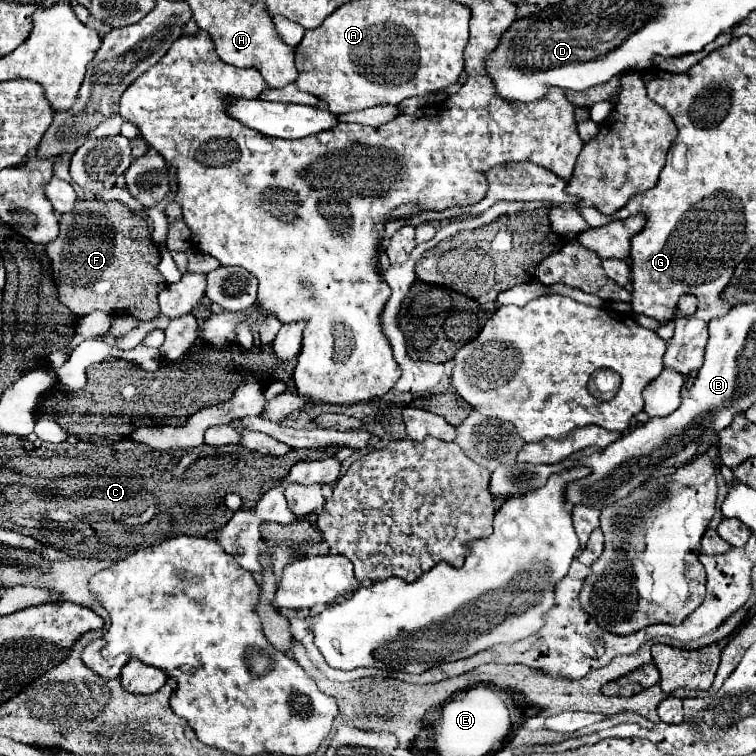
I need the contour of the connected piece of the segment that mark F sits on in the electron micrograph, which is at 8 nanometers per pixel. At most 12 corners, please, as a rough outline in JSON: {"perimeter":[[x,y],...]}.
{"perimeter":[[77,201],[45,247],[57,297],[159,315],[159,249],[119,201]]}

